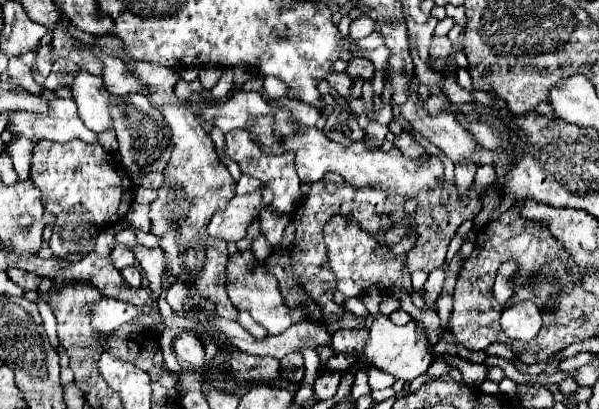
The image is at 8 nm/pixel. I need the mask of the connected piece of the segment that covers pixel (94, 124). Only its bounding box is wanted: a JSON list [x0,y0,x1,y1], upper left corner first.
[71,71,115,133]

